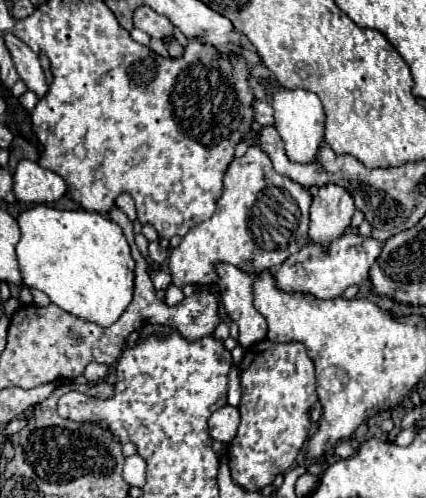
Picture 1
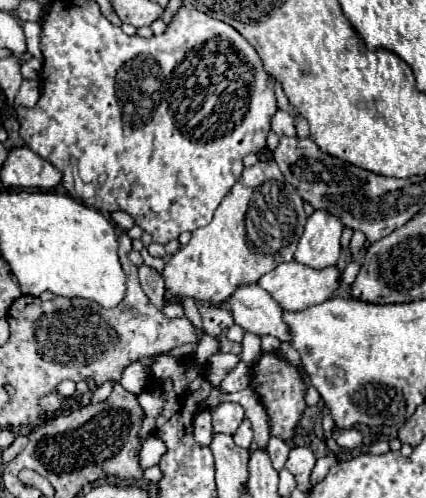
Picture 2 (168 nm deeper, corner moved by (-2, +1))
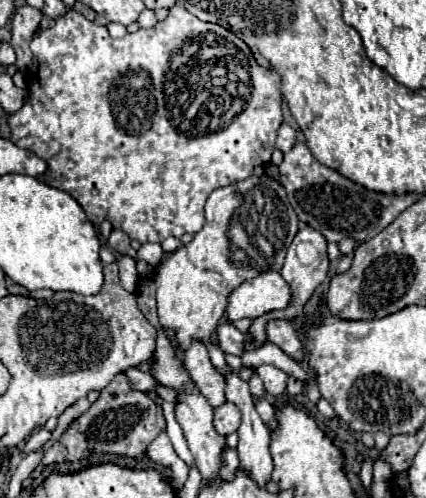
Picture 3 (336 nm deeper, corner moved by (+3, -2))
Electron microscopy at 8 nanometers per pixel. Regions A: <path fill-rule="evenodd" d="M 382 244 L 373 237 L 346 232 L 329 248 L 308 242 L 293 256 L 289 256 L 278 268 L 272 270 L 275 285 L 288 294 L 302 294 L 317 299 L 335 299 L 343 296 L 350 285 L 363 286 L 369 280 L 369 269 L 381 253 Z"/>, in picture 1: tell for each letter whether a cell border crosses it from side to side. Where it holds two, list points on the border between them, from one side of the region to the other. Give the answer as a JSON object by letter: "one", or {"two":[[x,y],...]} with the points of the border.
{"A":"one"}

